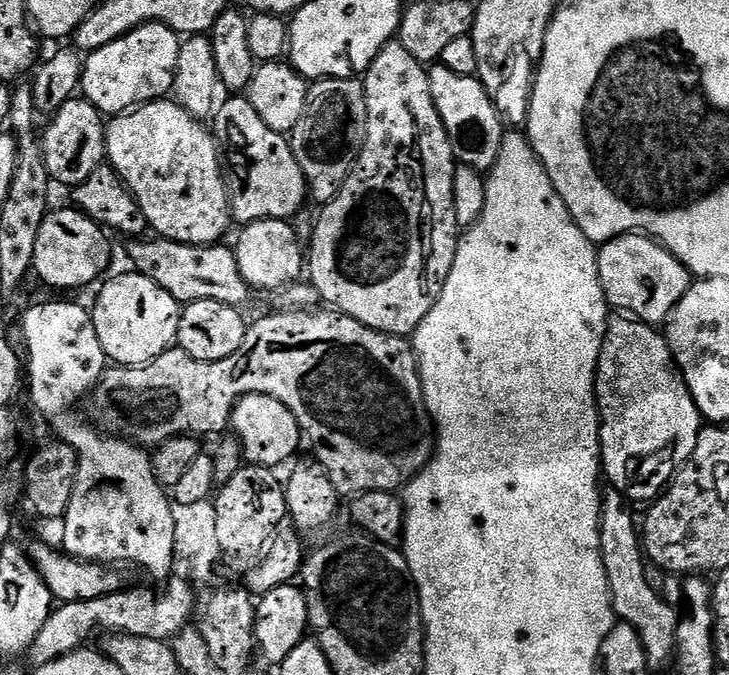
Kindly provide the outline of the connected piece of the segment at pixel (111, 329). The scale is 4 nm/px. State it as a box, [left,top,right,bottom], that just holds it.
[90,270,182,368]

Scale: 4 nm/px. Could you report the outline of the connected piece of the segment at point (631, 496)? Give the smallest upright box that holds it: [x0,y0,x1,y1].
[596,315,702,502]

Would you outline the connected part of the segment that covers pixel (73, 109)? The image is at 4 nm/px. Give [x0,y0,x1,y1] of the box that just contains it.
[42,98,108,190]

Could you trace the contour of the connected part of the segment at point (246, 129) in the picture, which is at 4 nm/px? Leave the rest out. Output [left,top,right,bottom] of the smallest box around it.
[214,95,308,226]

